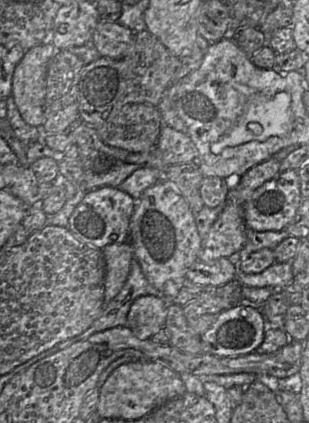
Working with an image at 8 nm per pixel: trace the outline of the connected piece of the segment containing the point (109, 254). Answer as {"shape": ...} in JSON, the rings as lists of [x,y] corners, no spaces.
{"shape":[[[129,242],[113,243],[102,249],[105,259],[105,305],[121,291],[131,271],[134,248]]]}

